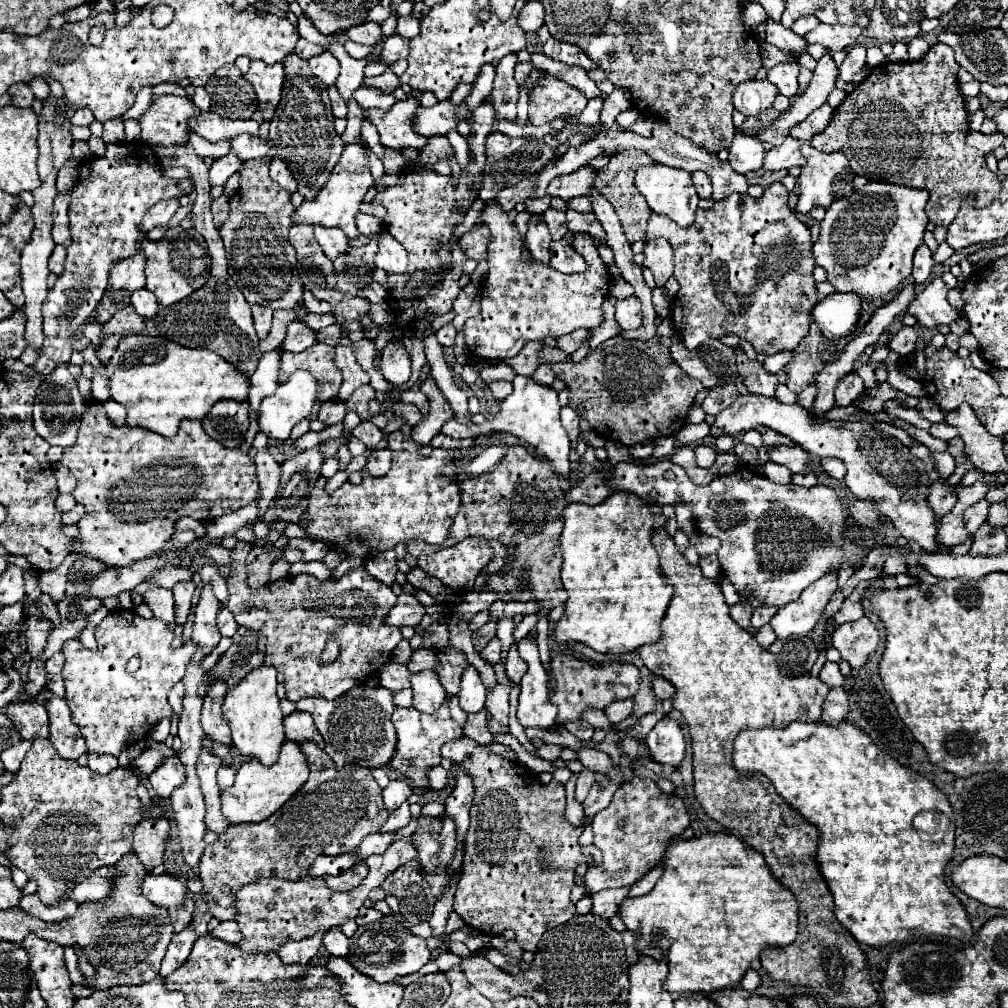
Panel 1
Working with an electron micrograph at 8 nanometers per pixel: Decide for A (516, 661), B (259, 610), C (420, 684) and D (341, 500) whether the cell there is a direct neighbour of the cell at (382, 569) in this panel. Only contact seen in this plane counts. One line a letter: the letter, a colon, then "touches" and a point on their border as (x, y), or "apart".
A: apart
B: touches (373, 577)
C: apart
D: touches (380, 553)

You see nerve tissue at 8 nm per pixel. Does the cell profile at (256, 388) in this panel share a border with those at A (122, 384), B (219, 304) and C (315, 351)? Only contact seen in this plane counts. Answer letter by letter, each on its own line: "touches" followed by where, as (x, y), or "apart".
A: touches (248, 390)
B: touches (256, 366)
C: touches (279, 367)

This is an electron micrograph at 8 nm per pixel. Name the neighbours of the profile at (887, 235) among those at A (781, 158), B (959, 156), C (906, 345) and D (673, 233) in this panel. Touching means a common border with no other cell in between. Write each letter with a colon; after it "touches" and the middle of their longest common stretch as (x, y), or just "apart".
A: apart
B: touches (910, 187)
C: apart
D: touches (813, 255)

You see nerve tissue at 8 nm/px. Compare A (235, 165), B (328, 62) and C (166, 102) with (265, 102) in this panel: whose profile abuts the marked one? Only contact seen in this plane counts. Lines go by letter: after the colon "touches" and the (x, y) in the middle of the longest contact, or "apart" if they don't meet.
A: apart
B: apart
C: apart

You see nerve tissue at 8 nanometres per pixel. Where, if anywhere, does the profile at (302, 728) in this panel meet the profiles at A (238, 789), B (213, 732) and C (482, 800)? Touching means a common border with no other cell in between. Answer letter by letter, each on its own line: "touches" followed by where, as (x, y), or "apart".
A: touches (293, 741)
B: apart
C: apart

